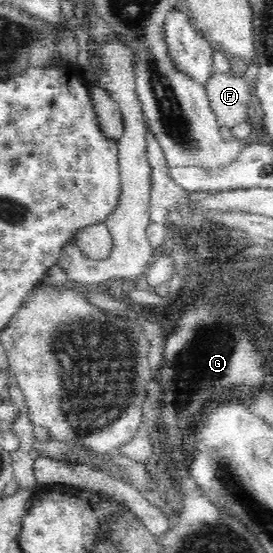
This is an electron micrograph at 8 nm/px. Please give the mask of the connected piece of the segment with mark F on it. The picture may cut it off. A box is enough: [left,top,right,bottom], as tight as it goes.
[205,72,252,128]

